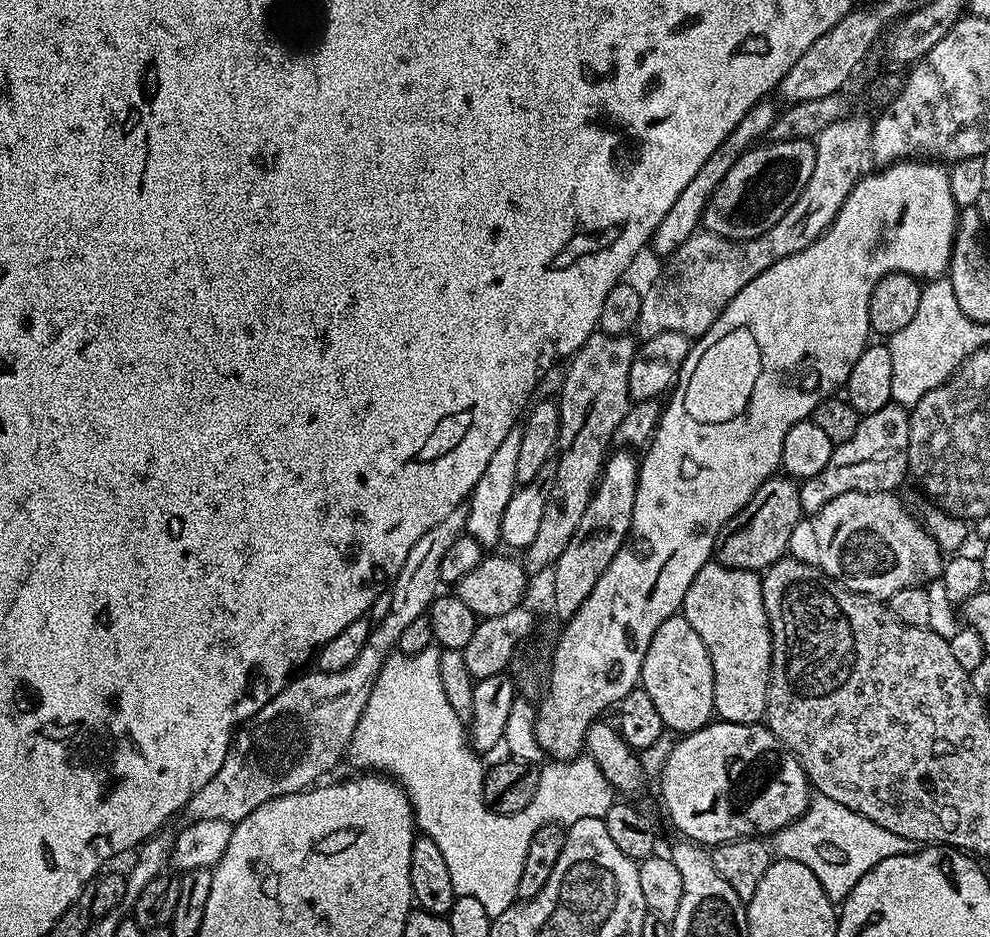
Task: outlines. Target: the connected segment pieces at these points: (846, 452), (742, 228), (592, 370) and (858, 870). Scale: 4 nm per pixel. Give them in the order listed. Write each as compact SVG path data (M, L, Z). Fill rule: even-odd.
M895 402L882 406L882 410L874 410L874 414L860 417L858 430L854 430L854 438L850 442L842 442L833 447L830 454L830 462L822 469L822 474L814 474L814 478L803 481L799 485L801 513L811 514L822 510L826 502L834 502L838 494L850 494L851 492L890 492L895 493L896 487L903 482L908 471L908 447L910 446L910 422L909 409L903 404Z
M778 140L753 146L730 166L726 178L704 207L703 231L713 232L727 240L749 240L766 234L794 206L814 174L816 146L809 140Z
M597 330L567 361L568 373L560 388L561 396L558 396L560 435L565 448L560 460L558 456L555 461L556 481L548 490L538 534L526 550L529 569L547 569L555 565L562 550L570 546L570 538L574 538L582 514L586 514L586 506L596 491L596 481L600 479L605 459L613 447L616 427L622 418L626 418L630 407L630 362L634 362L638 347L637 341L632 339L631 335L615 336Z
M819 794L809 799L808 809L798 819L774 833L770 844L779 859L802 862L802 866L812 871L814 878L822 882L826 898L833 902L844 901L858 878L874 870L882 858L894 858L914 848L913 841L902 838L902 834L893 834L878 826L878 822L870 822L870 818L842 806L842 802Z

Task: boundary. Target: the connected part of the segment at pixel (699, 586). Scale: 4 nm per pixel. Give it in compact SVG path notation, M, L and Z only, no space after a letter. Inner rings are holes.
M709 562L698 570L686 598L682 614L710 654L714 670L715 715L725 724L759 724L768 711L768 683L772 661L772 635L768 629L766 606L762 602L760 572L727 568Z

